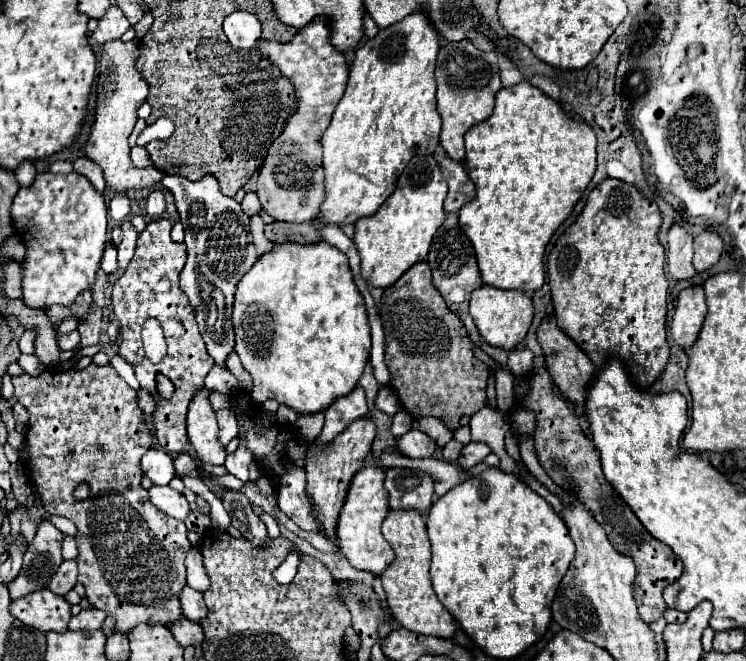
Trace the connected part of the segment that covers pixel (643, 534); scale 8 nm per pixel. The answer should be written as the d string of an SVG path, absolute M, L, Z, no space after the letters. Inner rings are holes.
M537 365L531 371L531 375L527 377L527 381L531 385L531 393L519 405L535 411L537 423L535 423L533 439L535 439L535 449L537 449L543 469L551 475L551 479L557 485L567 487L563 483L563 477L553 469L553 463L567 467L567 471L571 473L571 479L573 479L573 487L581 493L581 501L585 503L585 507L591 509L595 519L605 527L609 541L615 545L615 549L619 553L629 555L637 565L637 607L639 607L641 619L645 623L657 621L663 615L663 611L667 609L667 605L661 597L665 585L669 585L669 583L677 581L677 577L681 577L681 571L683 571L681 559L665 543L657 541L641 525L641 521L629 509L629 505L625 505L625 501L607 483L607 479L603 477L603 471L601 471L599 453L593 447L587 429L583 429L583 425L573 415L573 411L567 407L567 403L553 393L553 383L551 383L547 369L543 365Z

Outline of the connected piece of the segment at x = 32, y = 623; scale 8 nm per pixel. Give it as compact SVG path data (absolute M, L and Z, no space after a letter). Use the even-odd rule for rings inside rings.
M49 589L33 591L21 599L11 601L11 613L25 625L41 631L67 631L71 619L71 605Z

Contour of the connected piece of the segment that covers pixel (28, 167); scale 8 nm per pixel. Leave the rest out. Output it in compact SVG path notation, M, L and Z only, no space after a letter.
M21 161L13 173L15 173L15 179L21 187L29 187L33 183L33 177L35 177L35 167L31 161Z

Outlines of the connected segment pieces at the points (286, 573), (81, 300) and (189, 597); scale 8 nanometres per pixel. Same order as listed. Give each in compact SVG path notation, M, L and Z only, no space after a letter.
M291 549L285 557L285 561L273 571L273 577L279 581L279 583L291 583L295 573L297 573L297 567L299 567L299 561L301 561L301 553L299 549Z
M85 291L85 293L81 293L81 295L75 299L73 305L67 307L67 311L69 311L69 315L73 315L73 317L77 317L77 319L83 319L83 315L89 313L91 303L93 303L91 291Z
M185 587L181 591L181 607L183 607L183 615L193 621L193 623L201 623L207 615L207 605L203 601L203 593Z

